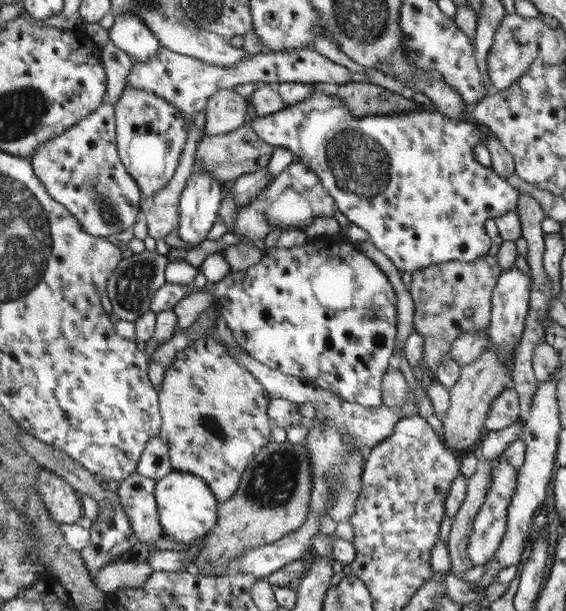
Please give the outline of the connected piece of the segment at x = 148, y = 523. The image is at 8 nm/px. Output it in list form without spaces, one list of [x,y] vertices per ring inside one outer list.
[[[136,471],[121,483],[118,490],[137,539],[152,549],[156,547],[157,539],[163,535],[154,496],[155,484],[154,479]]]

